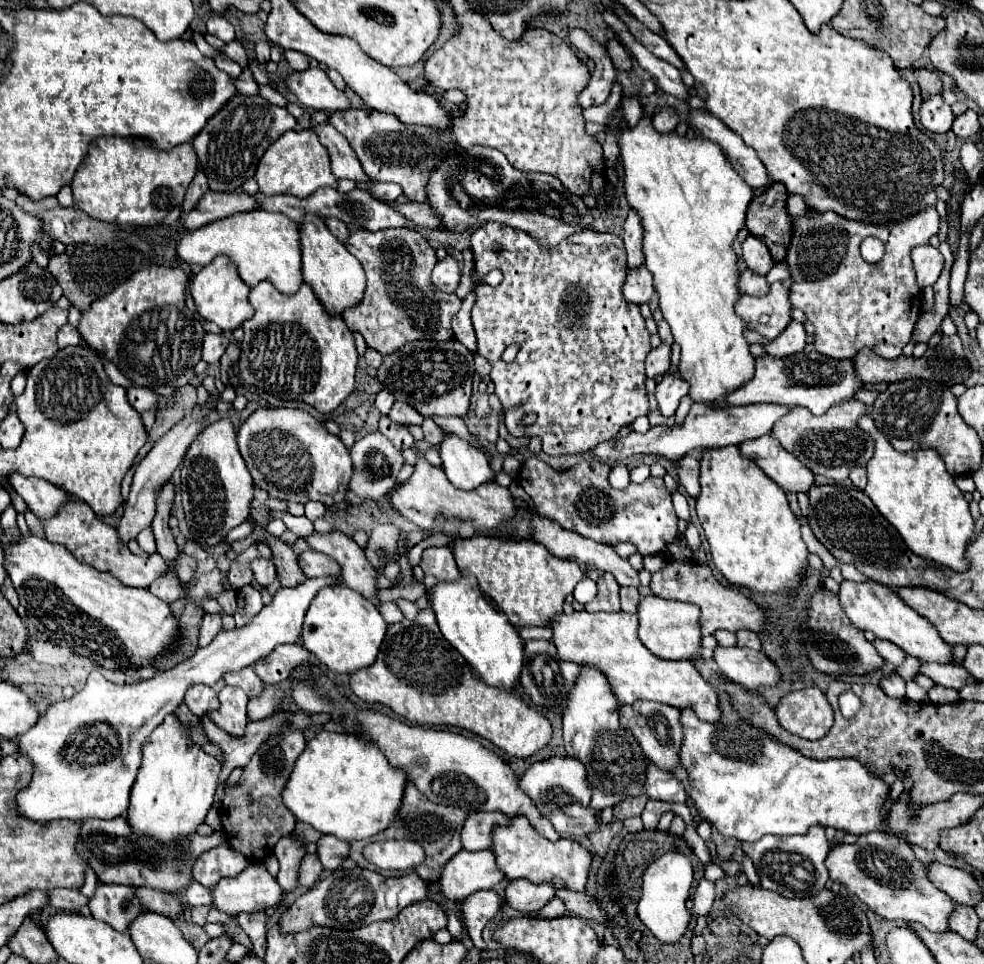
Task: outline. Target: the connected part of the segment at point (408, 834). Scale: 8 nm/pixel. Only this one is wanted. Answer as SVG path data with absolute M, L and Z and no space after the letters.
M408 783L406 789L404 789L402 807L400 807L398 815L394 817L394 821L390 823L390 827L386 827L384 831L372 835L366 841L372 843L372 841L384 841L384 839L406 839L406 841L420 843L424 847L424 851L426 851L426 869L422 873L418 873L418 875L426 885L432 885L440 875L440 867L450 857L456 855L456 851L446 851L446 847L454 839L454 831L456 831L456 837L458 837L466 815L468 815L468 811L462 811L458 807L448 807L448 805L438 805L438 803L428 801L412 783Z

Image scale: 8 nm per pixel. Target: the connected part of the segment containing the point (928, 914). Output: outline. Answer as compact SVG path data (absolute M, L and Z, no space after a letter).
M866 833L854 845L836 845L826 857L826 869L834 883L854 893L876 915L892 921L920 923L930 931L946 931L952 899L936 889L924 875L924 863L914 859L910 845L894 835Z

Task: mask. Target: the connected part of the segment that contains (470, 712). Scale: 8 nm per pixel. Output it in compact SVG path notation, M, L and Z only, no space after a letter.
M430 607L418 611L416 619L390 625L378 659L352 675L350 687L360 699L384 703L400 717L422 727L452 725L468 729L512 757L530 757L550 741L550 721L536 707L524 703L518 693L506 695L506 691L478 681L466 667L466 661L462 661L462 655L442 637Z

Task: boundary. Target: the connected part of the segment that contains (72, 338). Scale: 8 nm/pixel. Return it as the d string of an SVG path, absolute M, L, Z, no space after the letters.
M70 325L62 327L62 331L58 331L58 349L64 349L68 345L78 345L78 343L80 343L80 335Z

